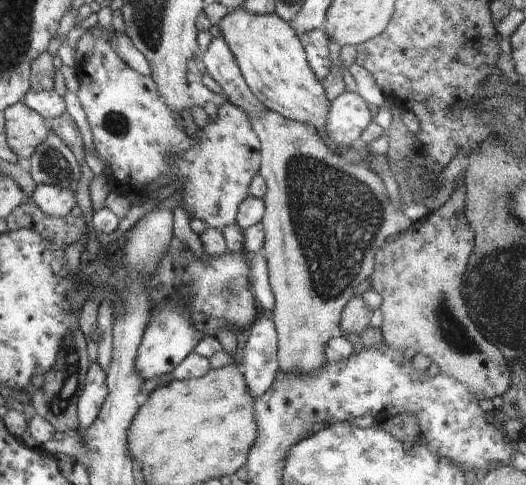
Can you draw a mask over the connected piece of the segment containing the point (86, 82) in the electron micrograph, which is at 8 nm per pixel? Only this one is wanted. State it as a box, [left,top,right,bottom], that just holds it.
[75,25,260,230]

